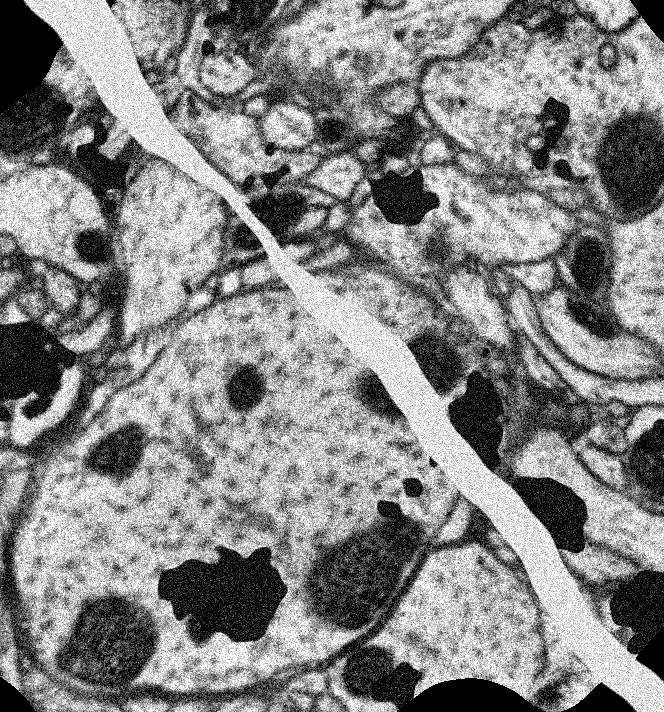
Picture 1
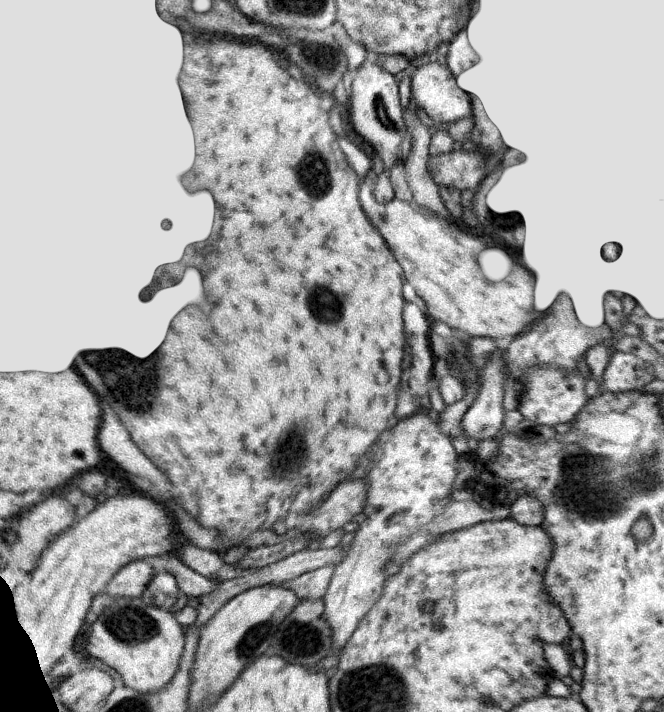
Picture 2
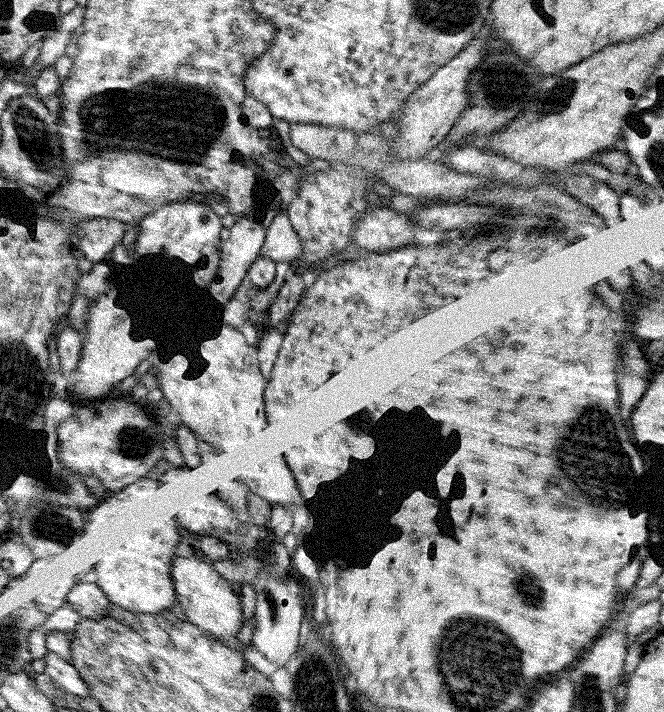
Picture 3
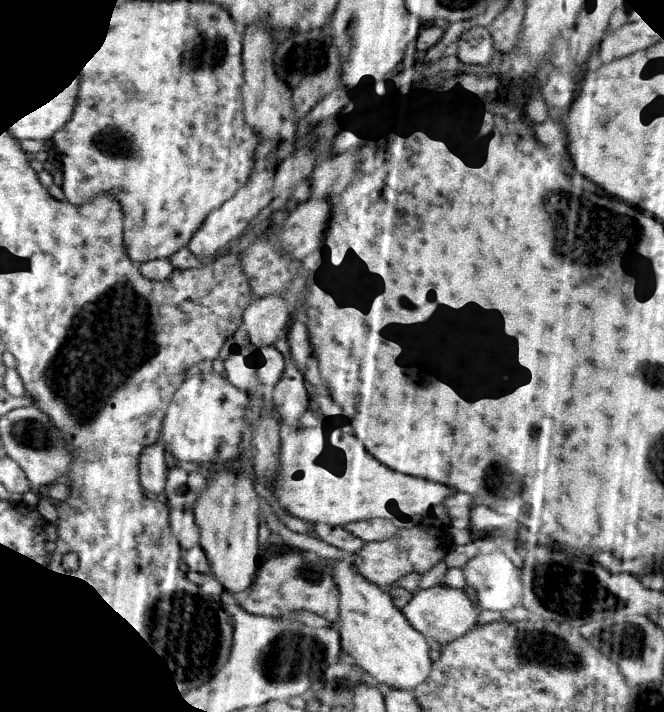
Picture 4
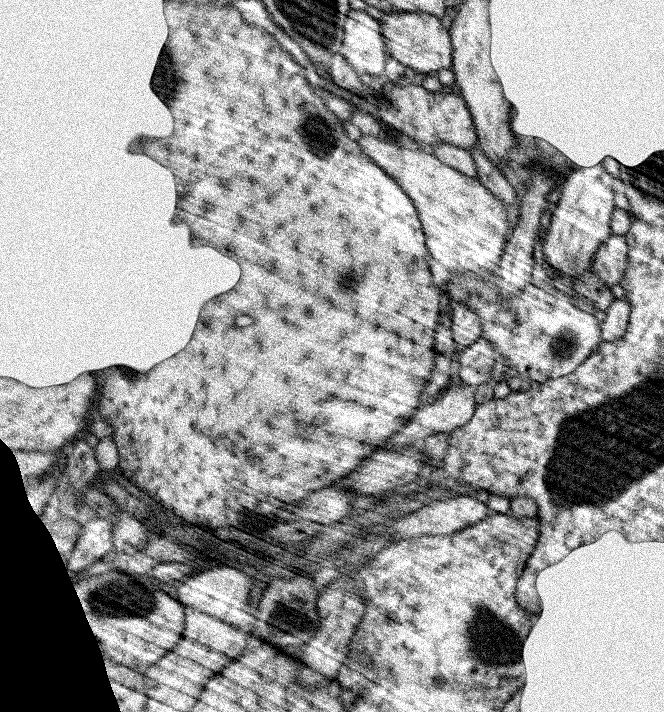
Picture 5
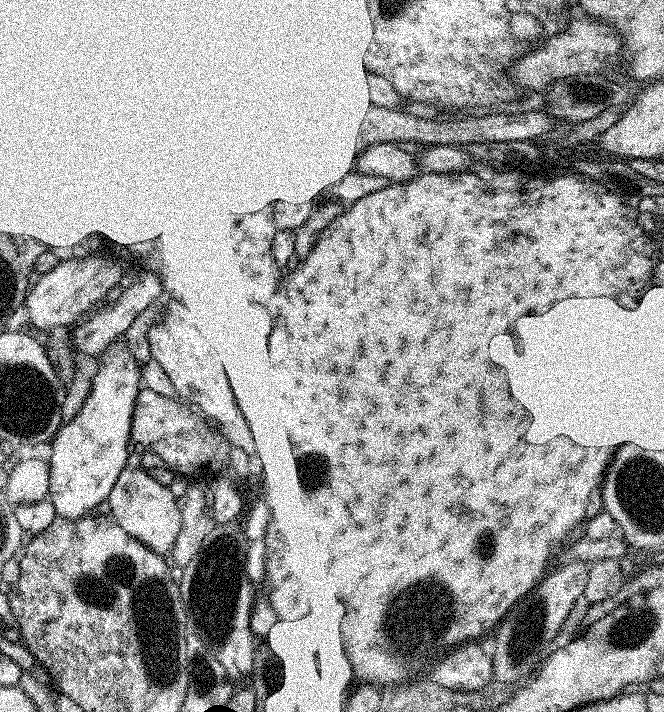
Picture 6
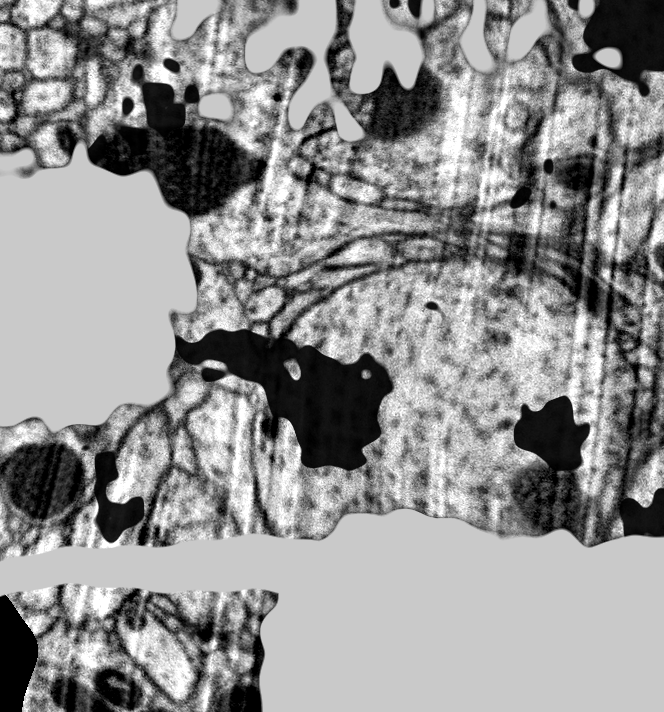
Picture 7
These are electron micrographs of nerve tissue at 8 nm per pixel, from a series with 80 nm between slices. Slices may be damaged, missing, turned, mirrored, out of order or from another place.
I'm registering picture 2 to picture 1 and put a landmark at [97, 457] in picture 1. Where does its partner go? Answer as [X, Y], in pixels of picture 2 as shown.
[318, 146]

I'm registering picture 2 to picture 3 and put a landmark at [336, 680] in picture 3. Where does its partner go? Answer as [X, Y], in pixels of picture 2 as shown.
[296, 69]

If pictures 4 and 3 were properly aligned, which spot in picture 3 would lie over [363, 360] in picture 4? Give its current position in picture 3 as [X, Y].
[317, 339]

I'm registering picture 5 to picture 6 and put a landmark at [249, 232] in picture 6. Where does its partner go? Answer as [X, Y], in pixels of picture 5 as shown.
[499, 322]

